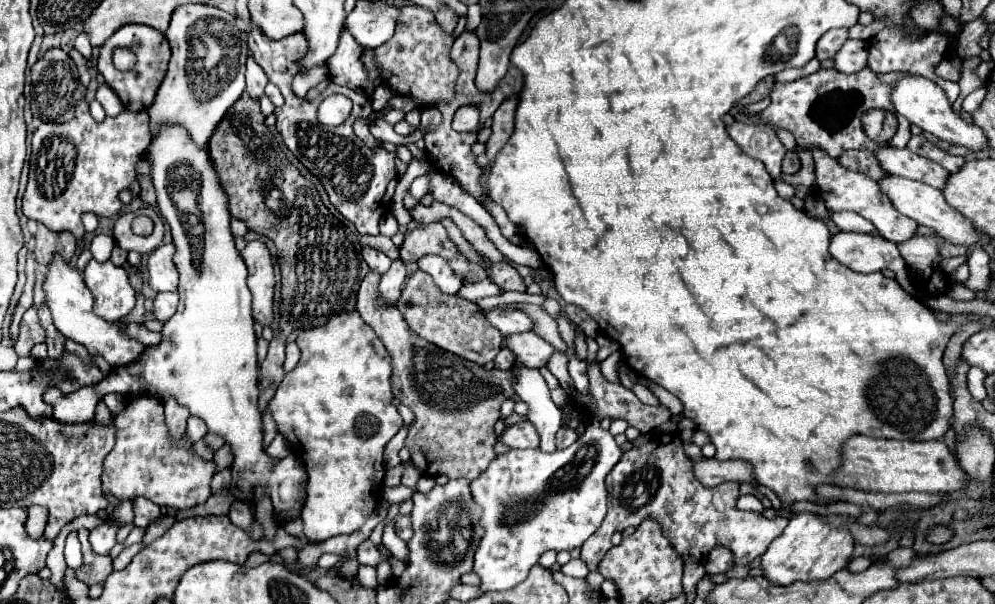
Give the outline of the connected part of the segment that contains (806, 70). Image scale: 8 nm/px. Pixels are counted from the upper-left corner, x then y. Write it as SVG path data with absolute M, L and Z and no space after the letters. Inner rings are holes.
M813 58L813 60L811 60L809 64L805 64L803 68L787 68L787 70L783 70L783 72L775 74L775 78L777 78L779 82L791 82L791 80L797 80L797 78L805 78L805 76L813 74L815 70L819 70L819 68L821 68L819 60Z

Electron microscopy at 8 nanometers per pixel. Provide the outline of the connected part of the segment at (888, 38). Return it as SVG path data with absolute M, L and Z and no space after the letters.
M885 26L877 36L873 36L869 40L869 68L873 72L911 72L911 74L921 74L929 80L933 80L937 86L943 88L943 92L947 94L949 102L953 104L957 94L959 94L959 86L955 82L947 82L943 78L939 78L935 74L935 66L943 60L943 56L947 54L947 48L951 44L951 38L943 32L923 32L923 36L919 38L907 38L905 32L897 26Z

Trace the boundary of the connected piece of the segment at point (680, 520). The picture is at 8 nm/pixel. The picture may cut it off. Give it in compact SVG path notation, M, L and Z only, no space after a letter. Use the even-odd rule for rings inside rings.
M653 434L653 438L641 448L623 452L617 466L607 474L609 510L603 524L581 546L581 558L589 570L597 570L597 564L605 552L613 546L611 536L629 526L639 526L647 516L661 522L665 536L673 548L683 556L683 562L705 562L715 546L727 546L735 552L737 564L749 564L761 556L767 546L783 534L787 526L785 516L765 518L761 512L739 510L739 484L723 482L715 488L703 486L693 474L693 460L687 458L683 442L677 434Z

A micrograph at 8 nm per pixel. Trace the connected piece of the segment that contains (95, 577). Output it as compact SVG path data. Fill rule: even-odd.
M81 528L81 530L77 530L77 536L79 536L79 542L83 546L83 566L77 570L77 578L81 582L85 582L87 586L103 584L105 578L113 570L111 558L109 556L97 556L91 550L91 546L89 546L89 530Z

